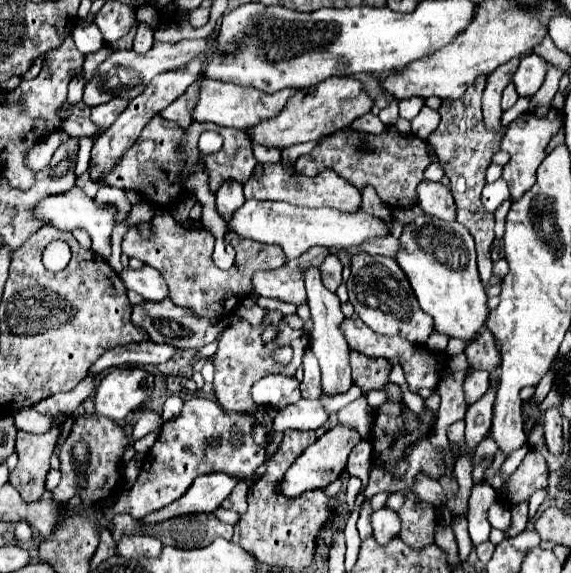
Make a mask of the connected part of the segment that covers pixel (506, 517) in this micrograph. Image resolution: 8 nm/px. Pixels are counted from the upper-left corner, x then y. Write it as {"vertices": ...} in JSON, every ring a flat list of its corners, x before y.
{"vertices":[[493,505,489,509,489,513,487,513,487,519,489,519,489,523,495,529,509,531,509,525,511,525,511,509,505,507,505,505]]}

